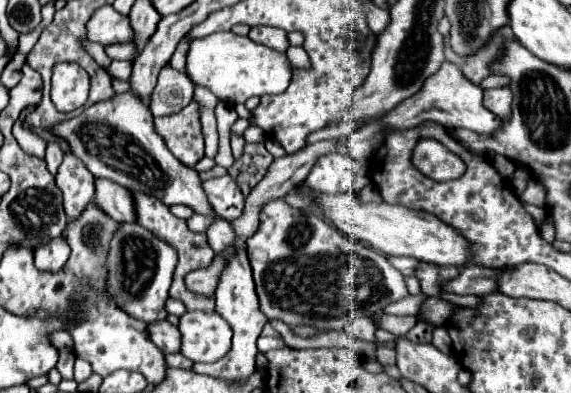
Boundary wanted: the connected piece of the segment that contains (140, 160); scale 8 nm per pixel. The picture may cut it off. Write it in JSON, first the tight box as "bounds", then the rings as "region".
{"bounds":[52,91,234,253],"region":[[[134,91],[116,93],[112,99],[100,101],[84,109],[80,115],[54,125],[52,131],[70,143],[70,151],[94,173],[94,177],[106,177],[126,189],[154,195],[166,205],[182,203],[192,207],[194,213],[212,213],[216,219],[206,231],[209,245],[215,253],[234,248],[234,229],[228,220],[221,219],[214,209],[210,209],[208,195],[196,169],[182,165],[170,153],[164,139],[154,129],[154,115],[148,103],[142,101],[142,97],[138,97]]]}

